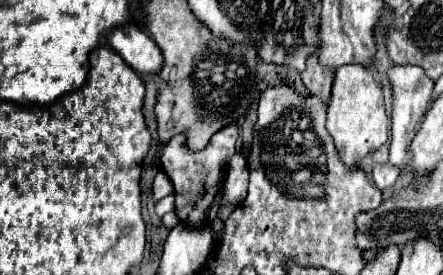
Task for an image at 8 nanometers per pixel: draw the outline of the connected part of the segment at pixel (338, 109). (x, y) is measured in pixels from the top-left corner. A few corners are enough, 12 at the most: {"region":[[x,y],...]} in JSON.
{"region":[[362,65],[334,75],[326,129],[348,167],[388,141],[382,85]]}

